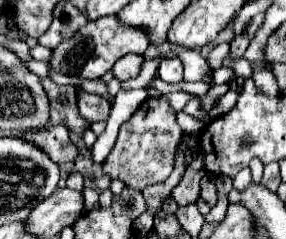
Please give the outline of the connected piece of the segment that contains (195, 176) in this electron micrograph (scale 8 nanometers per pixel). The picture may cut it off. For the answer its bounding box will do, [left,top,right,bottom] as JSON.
[171,152,205,206]

